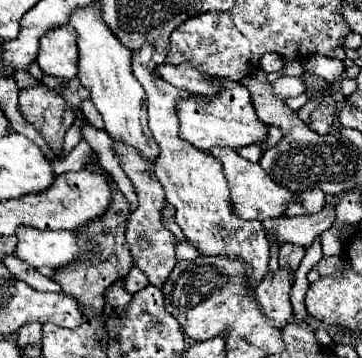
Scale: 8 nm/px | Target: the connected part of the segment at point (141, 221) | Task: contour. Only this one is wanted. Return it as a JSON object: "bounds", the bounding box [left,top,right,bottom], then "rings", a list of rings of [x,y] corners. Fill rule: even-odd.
{"bounds":[114,143,176,287],"rings":[[[114,143],[116,155],[126,171],[126,175],[130,177],[136,193],[138,193],[138,209],[130,215],[128,221],[128,231],[126,231],[126,241],[130,247],[130,255],[134,259],[134,265],[148,277],[148,281],[156,287],[162,287],[162,283],[166,281],[166,275],[170,275],[170,271],[176,265],[176,251],[174,251],[174,237],[168,229],[164,229],[162,221],[160,221],[160,211],[164,207],[166,195],[162,185],[152,179],[146,171],[146,161],[142,159],[142,155],[138,155],[132,147],[126,147],[124,143]]]}

